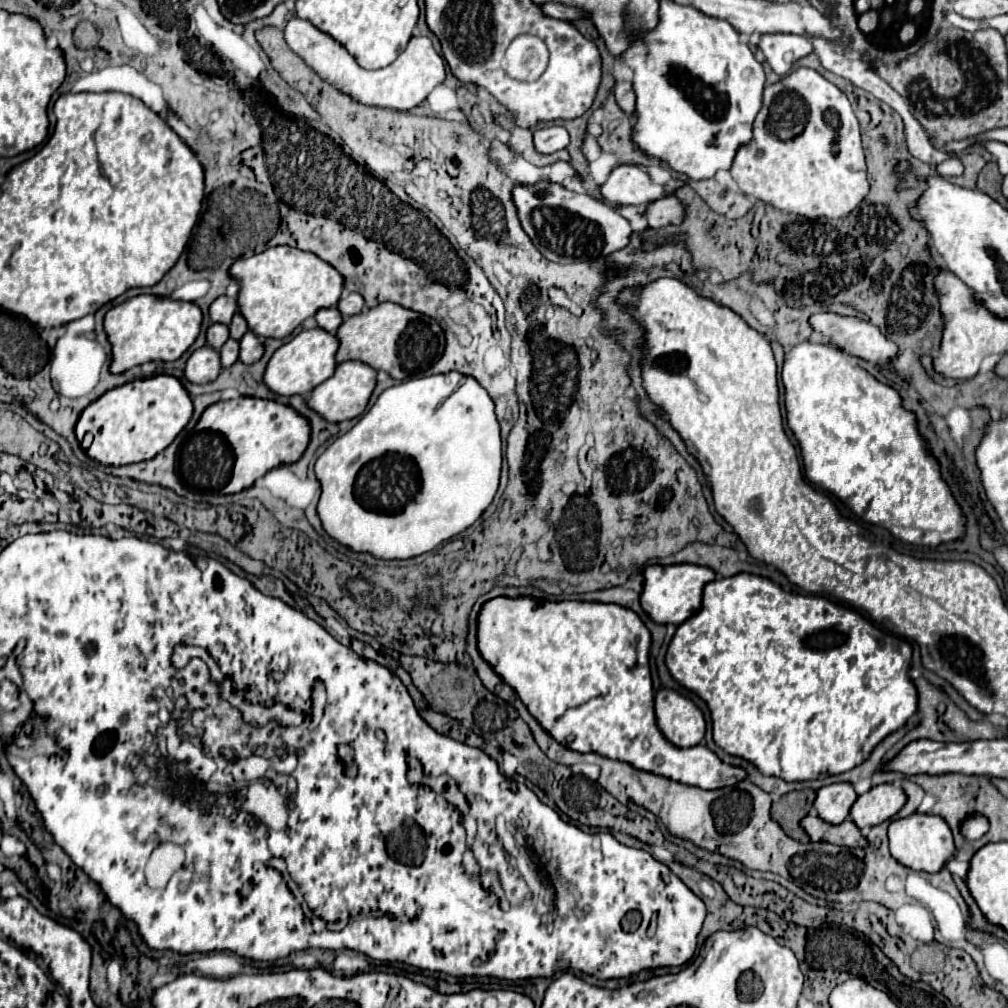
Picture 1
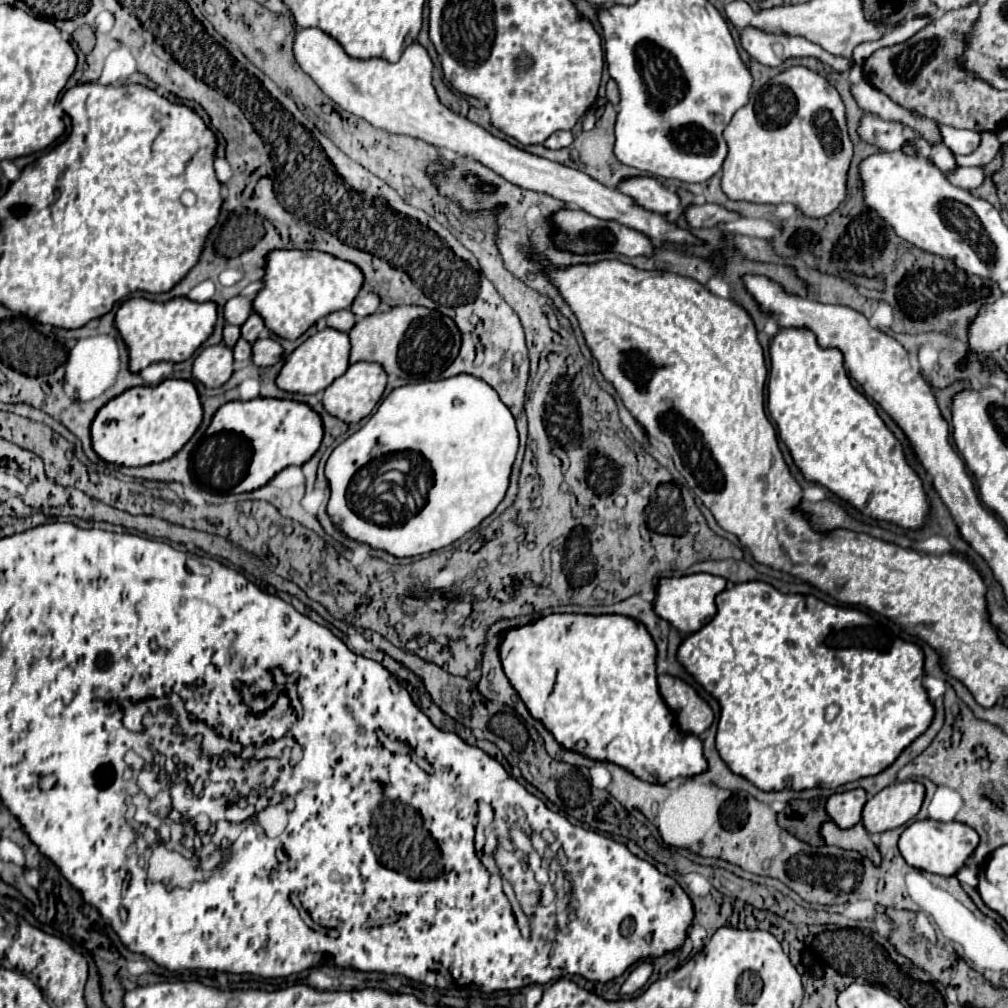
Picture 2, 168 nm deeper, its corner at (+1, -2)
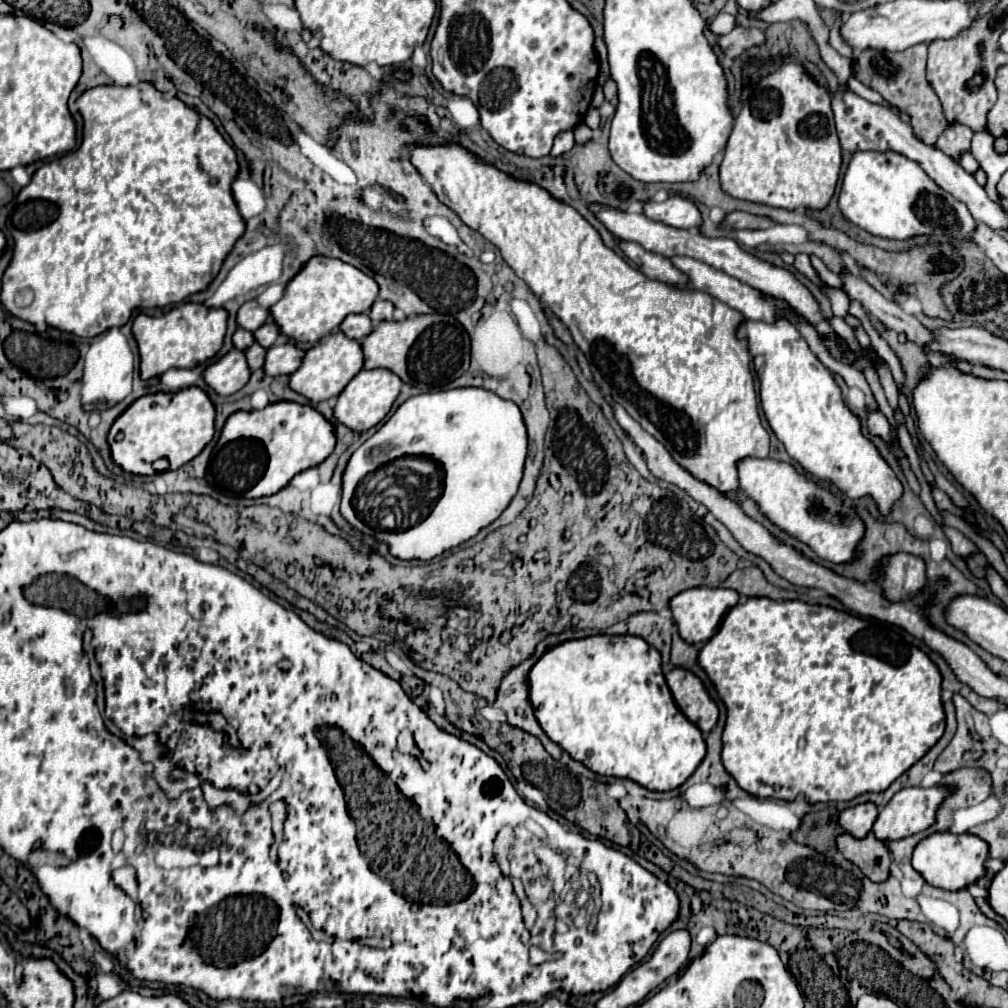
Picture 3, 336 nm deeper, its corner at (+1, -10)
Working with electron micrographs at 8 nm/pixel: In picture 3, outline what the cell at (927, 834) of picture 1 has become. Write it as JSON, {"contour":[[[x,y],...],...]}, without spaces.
{"contour":[[[938,832],[932,834],[928,838],[924,838],[916,850],[914,850],[914,858],[912,858],[912,866],[914,870],[918,870],[922,874],[922,878],[936,888],[942,890],[964,890],[966,886],[974,884],[978,878],[982,878],[986,874],[984,862],[988,858],[988,844],[974,836],[974,834],[950,834],[950,832]]]}

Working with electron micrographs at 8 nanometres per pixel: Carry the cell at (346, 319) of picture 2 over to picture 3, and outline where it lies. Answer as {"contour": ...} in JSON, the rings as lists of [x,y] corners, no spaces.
{"contour":[[[350,314],[342,324],[340,324],[340,330],[348,336],[348,338],[354,338],[354,340],[364,340],[372,330],[372,320],[368,314]]]}

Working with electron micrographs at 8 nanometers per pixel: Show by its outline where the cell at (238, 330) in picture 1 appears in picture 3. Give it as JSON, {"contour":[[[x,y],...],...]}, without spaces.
{"contour":[[[268,318],[268,322],[254,332],[254,336],[256,336],[256,342],[258,342],[260,346],[270,348],[270,346],[276,342],[276,338],[280,336],[280,328],[276,326],[276,322],[274,322],[272,318]]]}

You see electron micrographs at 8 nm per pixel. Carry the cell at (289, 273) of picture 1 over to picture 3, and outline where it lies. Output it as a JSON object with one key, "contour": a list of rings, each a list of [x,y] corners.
{"contour":[[[316,256],[306,268],[290,280],[280,302],[276,302],[270,312],[282,334],[290,336],[296,342],[316,344],[332,330],[336,330],[348,314],[368,312],[378,298],[378,284],[374,278],[366,276],[362,270],[338,260]]]}

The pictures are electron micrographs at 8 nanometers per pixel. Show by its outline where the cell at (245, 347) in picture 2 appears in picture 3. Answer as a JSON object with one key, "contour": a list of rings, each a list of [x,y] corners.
{"contour":[[[254,344],[246,350],[246,358],[250,362],[250,370],[260,370],[264,366],[264,360],[266,360],[266,348],[262,348],[260,344]]]}

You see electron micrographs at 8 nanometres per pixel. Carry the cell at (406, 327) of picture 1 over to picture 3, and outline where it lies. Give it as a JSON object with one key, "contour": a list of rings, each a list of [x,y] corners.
{"contour":[[[444,314],[414,316],[406,318],[404,322],[380,322],[376,324],[374,332],[362,340],[362,348],[364,348],[364,368],[386,368],[398,374],[402,382],[420,386],[426,392],[442,388],[448,382],[462,376],[468,370],[470,362],[470,338],[464,326],[454,316],[444,316]]]}

